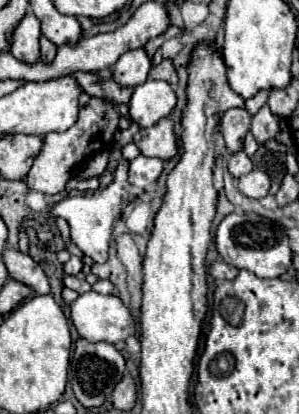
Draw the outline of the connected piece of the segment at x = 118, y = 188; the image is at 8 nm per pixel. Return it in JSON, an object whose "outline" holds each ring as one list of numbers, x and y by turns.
{"outline":[[120,160,118,168,116,168,116,174,114,174,114,180,112,180,112,184,106,190,102,190,96,196,74,194,74,196,64,198,62,202,58,202,58,204,54,204,50,208,50,216,66,218,66,222,70,224,72,242,86,256,90,256,94,262,106,262,108,260,108,246,110,246,110,236,112,236,114,220,122,214,124,206,130,202,130,198,128,198,130,184,128,184,126,176,128,176,128,160]]}

